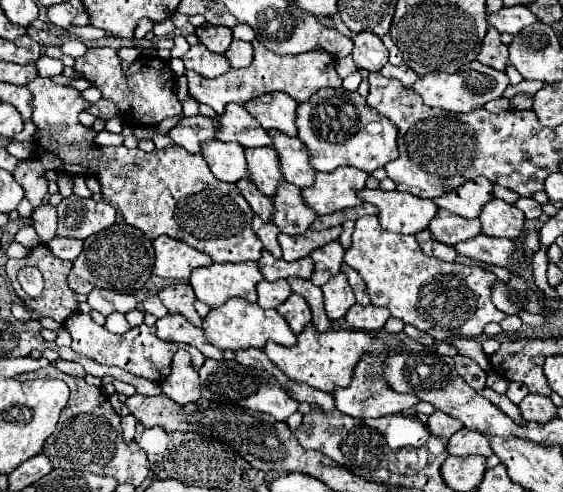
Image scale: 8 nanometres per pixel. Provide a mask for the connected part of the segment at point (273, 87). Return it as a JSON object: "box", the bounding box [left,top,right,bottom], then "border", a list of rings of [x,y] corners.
{"box":[184,41,342,115],"border":[[[252,41],[254,47],[254,61],[246,69],[230,69],[228,73],[216,77],[216,79],[204,79],[202,75],[196,75],[194,71],[184,71],[184,77],[188,81],[188,93],[204,105],[210,105],[218,115],[224,113],[224,107],[228,103],[240,103],[244,105],[252,97],[260,97],[264,93],[272,91],[284,91],[288,93],[294,101],[306,101],[310,99],[312,93],[316,93],[322,87],[340,87],[342,79],[338,77],[334,65],[334,57],[330,57],[326,51],[312,51],[304,55],[276,55],[264,49],[260,41]]]}

